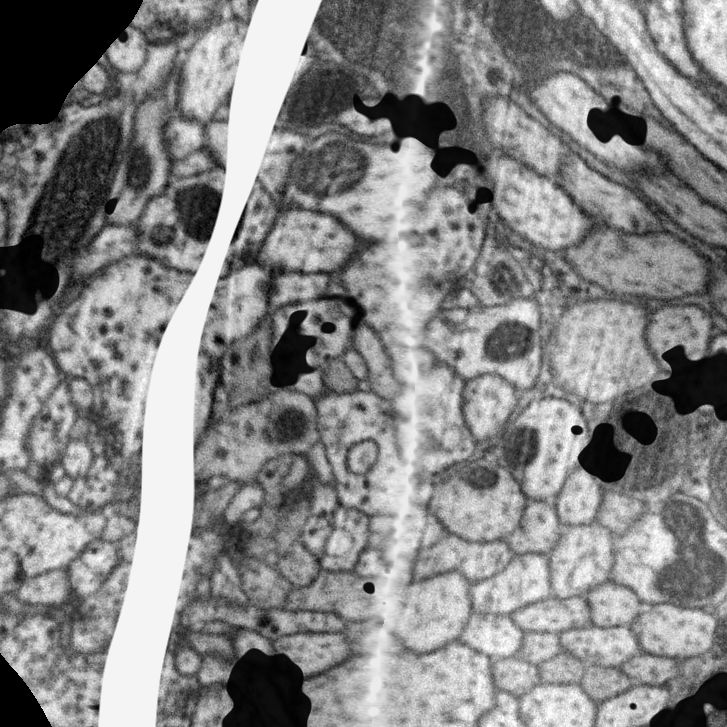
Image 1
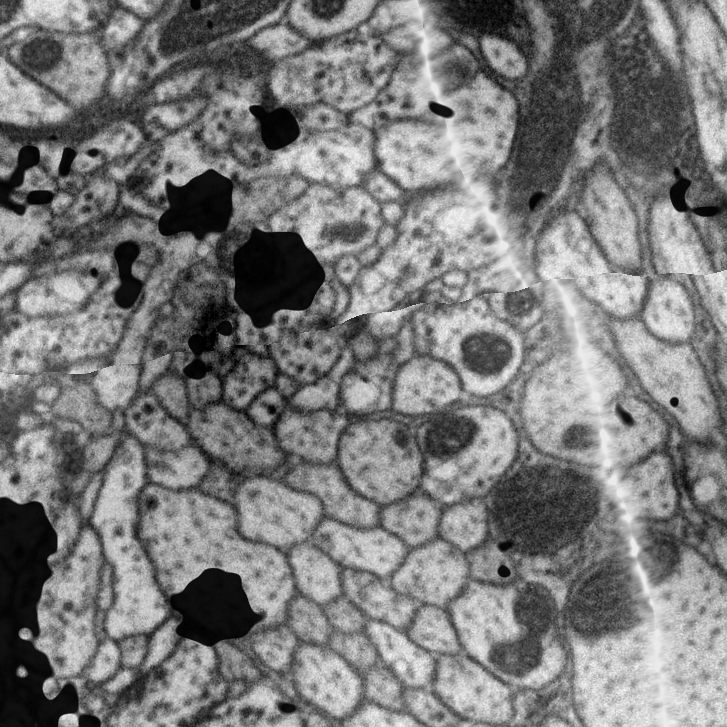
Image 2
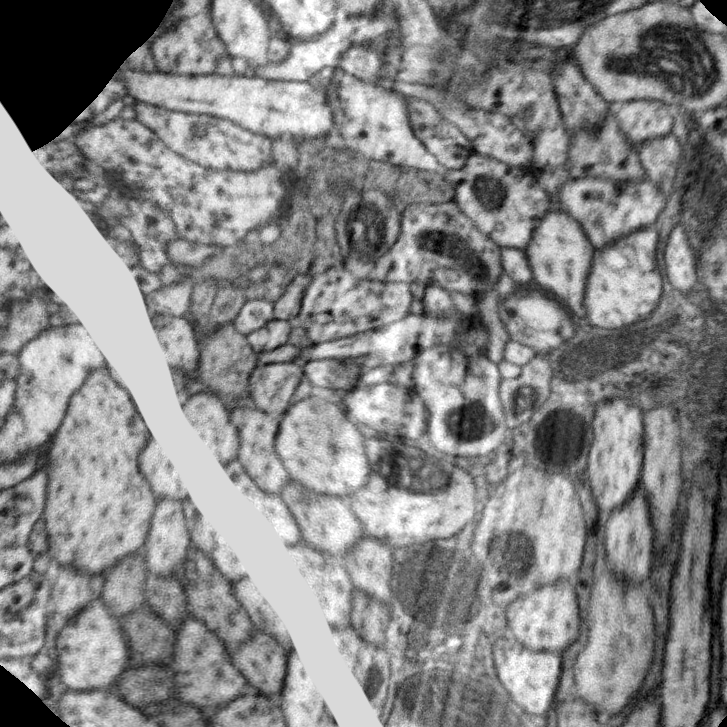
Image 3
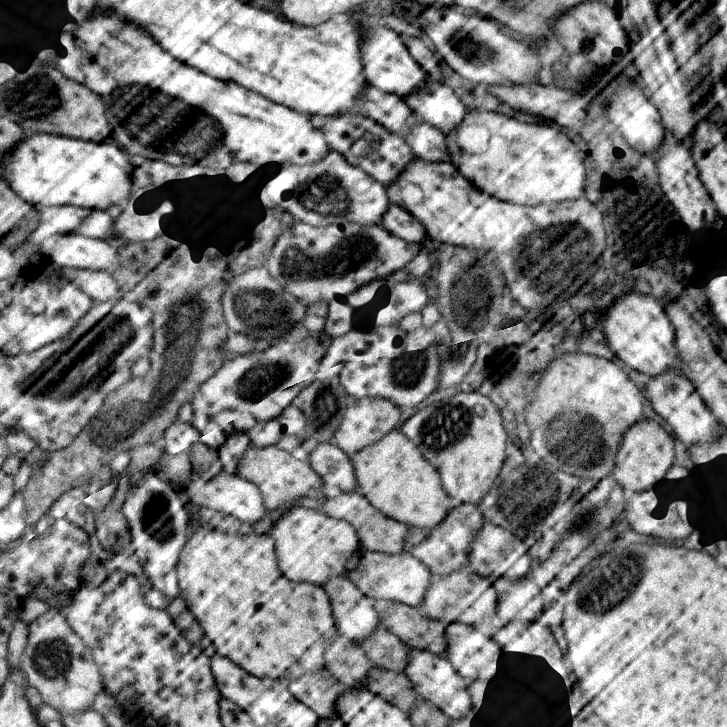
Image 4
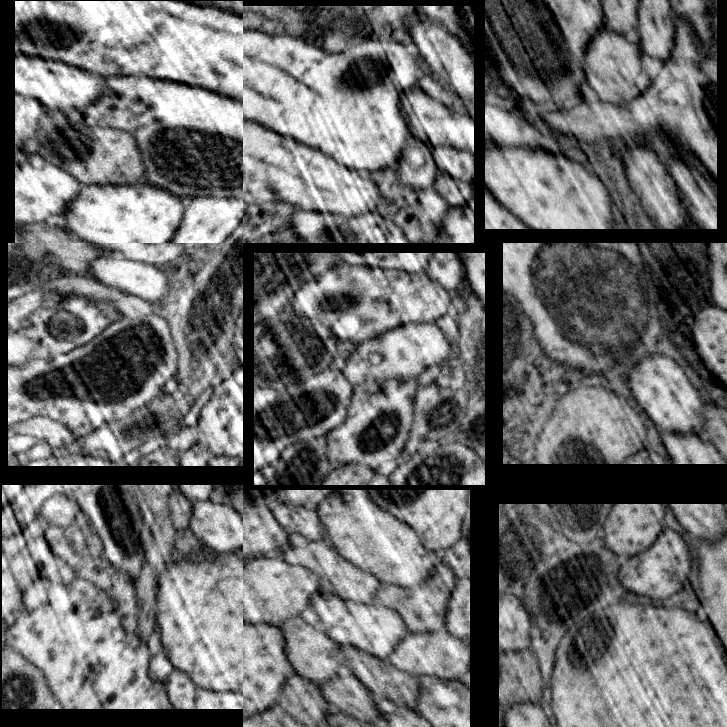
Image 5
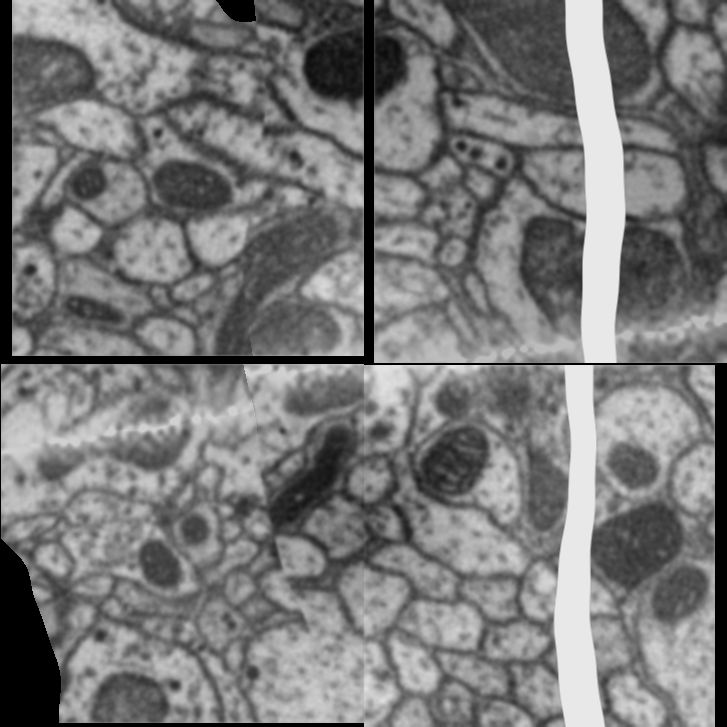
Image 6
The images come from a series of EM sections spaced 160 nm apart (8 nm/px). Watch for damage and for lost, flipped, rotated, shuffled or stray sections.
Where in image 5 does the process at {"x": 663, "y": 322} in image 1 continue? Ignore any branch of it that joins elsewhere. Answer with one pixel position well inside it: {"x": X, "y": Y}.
{"x": 635, "y": 521}

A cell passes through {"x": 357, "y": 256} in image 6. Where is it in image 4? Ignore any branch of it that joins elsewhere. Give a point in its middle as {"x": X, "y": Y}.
{"x": 317, "y": 264}

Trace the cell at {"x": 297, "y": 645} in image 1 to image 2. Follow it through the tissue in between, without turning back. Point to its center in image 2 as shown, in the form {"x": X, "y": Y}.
{"x": 180, "y": 470}

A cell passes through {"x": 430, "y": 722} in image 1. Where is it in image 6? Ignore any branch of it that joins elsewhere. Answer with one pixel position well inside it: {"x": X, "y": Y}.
{"x": 307, "y": 690}

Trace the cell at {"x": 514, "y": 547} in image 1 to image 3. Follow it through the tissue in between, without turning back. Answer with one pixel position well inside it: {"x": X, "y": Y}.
{"x": 332, "y": 527}

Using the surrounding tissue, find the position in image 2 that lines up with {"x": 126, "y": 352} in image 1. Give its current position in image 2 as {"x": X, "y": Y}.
{"x": 196, "y": 137}

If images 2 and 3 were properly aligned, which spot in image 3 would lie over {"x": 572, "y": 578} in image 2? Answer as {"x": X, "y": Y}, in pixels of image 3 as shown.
{"x": 423, "y": 662}

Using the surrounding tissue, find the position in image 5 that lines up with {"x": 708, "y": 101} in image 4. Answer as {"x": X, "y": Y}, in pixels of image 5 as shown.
{"x": 695, "y": 129}

